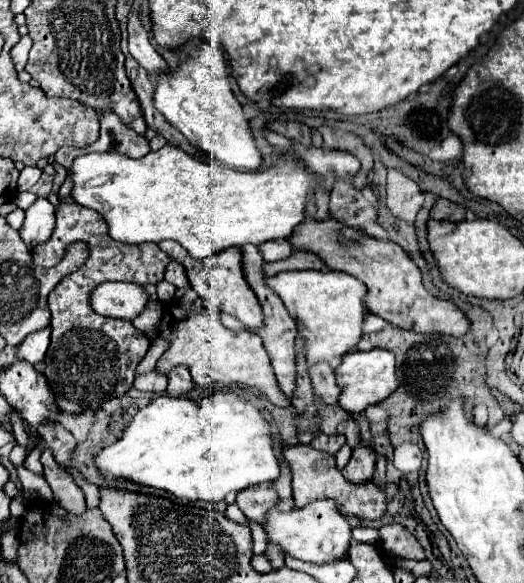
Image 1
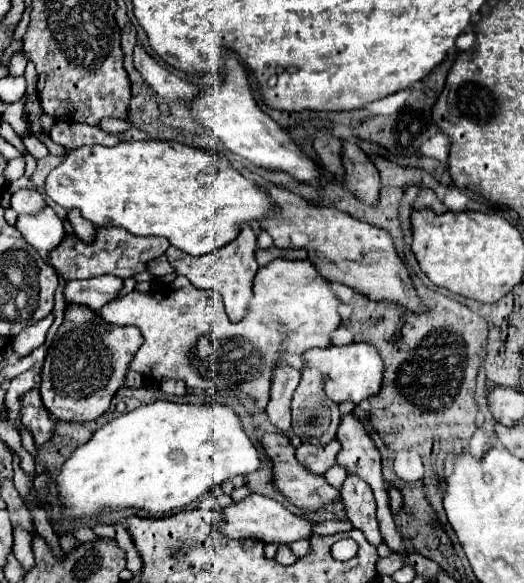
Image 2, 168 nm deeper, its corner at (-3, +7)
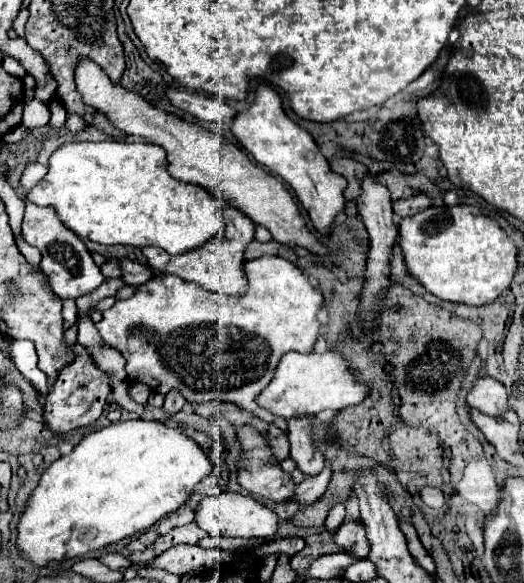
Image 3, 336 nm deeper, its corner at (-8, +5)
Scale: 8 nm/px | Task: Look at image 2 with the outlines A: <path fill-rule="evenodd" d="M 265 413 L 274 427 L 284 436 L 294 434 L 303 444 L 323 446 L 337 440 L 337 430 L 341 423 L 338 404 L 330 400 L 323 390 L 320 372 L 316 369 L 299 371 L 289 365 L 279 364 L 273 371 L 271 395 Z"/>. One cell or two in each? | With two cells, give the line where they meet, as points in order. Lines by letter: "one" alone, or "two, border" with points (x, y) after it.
A: two, border (301, 371), (299, 382), (293, 391), (290, 401), (290, 431), (292, 433)

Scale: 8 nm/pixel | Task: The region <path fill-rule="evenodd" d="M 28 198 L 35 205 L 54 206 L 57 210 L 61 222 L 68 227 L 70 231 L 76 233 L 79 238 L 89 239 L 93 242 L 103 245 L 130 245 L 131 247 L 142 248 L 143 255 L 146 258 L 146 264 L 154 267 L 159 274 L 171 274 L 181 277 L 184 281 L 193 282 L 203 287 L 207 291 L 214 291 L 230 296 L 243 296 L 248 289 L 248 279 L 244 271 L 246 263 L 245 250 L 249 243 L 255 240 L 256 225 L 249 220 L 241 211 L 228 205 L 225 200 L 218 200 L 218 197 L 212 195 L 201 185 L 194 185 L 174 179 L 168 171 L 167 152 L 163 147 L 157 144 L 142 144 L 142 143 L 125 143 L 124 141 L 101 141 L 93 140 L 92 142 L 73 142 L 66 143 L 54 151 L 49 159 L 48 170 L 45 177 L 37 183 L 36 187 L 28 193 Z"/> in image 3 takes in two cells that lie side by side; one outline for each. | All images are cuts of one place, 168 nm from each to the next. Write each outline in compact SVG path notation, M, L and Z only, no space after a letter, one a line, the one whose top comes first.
M101 141L66 143L49 159L45 177L28 193L35 205L54 206L61 222L79 238L103 245L155 246L170 255L193 252L224 232L223 206L201 185L174 179L168 171L167 152L157 144Z
M220 200L224 214L224 232L220 236L202 245L193 252L181 255L170 255L161 248L148 246L142 248L146 264L154 267L159 274L171 274L181 277L184 281L193 282L207 291L214 291L230 296L243 296L248 289L248 279L244 271L246 263L245 250L249 243L255 240L256 225L241 211L228 205L225 200Z

